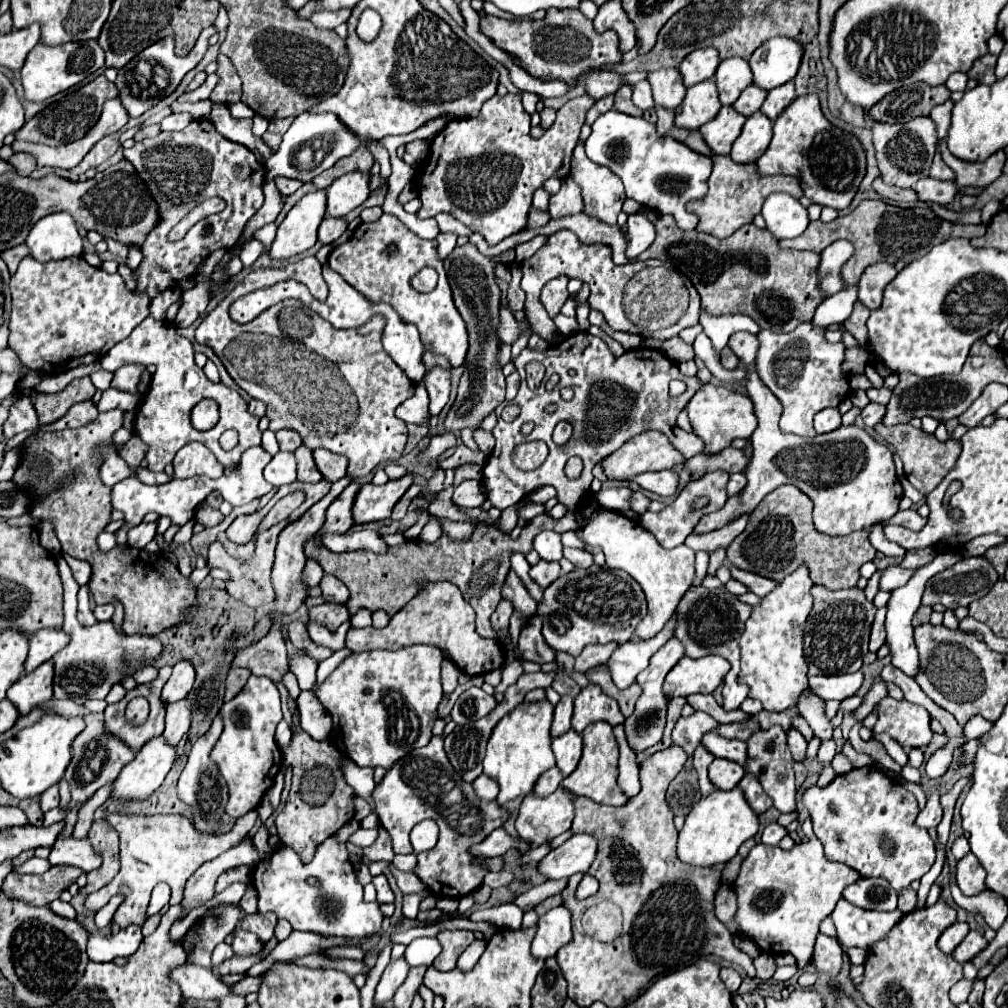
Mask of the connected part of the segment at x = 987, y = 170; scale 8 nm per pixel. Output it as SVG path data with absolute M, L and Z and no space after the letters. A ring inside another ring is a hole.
M946 139L938 141L938 151L944 159L946 165L952 167L952 171L956 173L956 181L958 185L972 185L972 187L986 187L992 181L996 181L1002 173L1004 161L1006 161L1006 153L996 151L994 155L990 155L986 161L982 163L964 163L960 159L956 159L954 155L950 155L948 147L946 147Z

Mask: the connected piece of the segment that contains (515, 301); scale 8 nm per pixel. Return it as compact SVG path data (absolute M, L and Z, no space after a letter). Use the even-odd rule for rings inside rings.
M514 263L512 265L512 281L510 281L510 289L506 293L506 301L508 301L508 307L512 311L524 311L524 301L526 301L526 293L522 291L520 287L520 263Z

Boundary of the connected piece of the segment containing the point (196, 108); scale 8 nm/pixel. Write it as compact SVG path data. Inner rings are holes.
M202 99L202 101L196 101L196 103L174 101L171 104L172 112L188 112L194 119L208 119L212 107L214 107L214 101L210 101L210 99Z

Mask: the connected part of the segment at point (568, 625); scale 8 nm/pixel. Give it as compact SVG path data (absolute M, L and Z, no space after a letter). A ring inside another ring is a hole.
M598 565L560 575L544 589L544 601L538 605L538 615L544 621L542 635L546 643L556 651L566 651L574 657L578 657L578 653L590 643L626 643L646 613L646 597L640 585L624 571Z

